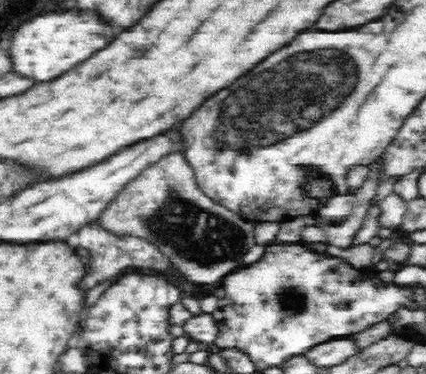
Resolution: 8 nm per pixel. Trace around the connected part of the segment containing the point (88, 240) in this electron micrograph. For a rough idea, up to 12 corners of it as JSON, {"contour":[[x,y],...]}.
{"contour":[[96,226],[78,232],[88,250],[78,288],[92,290],[122,270],[172,269],[154,245]]}

